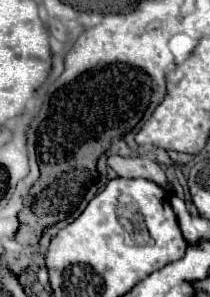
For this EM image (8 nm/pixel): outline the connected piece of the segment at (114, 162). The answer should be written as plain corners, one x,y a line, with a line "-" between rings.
110,155
106,159
108,167
114,169
120,177
144,177
150,179
154,183
158,183
160,187
166,187
166,175
162,171
162,167
148,159
148,157
120,157
120,155

